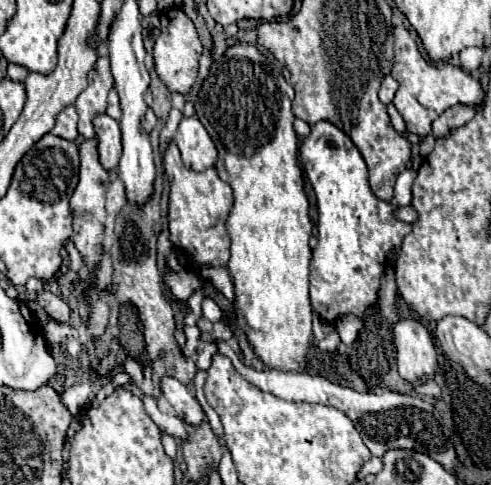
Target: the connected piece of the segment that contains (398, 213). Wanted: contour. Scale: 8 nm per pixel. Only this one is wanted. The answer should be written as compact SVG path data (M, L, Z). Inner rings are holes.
M395 208L393 216L395 216L397 220L407 222L407 224L415 224L415 220L419 218L419 216L417 216L417 212L415 212L415 208Z

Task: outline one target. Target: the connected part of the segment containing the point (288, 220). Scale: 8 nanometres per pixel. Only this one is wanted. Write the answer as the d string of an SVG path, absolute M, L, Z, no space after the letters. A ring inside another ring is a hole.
M239 42L225 50L221 60L211 64L209 78L201 84L195 100L195 116L215 140L219 158L217 172L223 182L233 188L235 204L227 220L231 238L229 272L237 292L239 326L245 330L255 354L275 370L301 370L307 360L307 350L313 344L309 302L309 260L311 260L311 218L309 200L305 196L303 170L297 160L297 134L293 130L293 86L283 74L259 52L257 46Z

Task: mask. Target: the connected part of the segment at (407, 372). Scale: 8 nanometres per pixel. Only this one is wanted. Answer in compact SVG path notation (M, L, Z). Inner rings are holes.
M401 318L395 324L393 334L399 374L405 380L415 382L421 376L433 374L437 370L437 350L429 330L421 322L413 318Z

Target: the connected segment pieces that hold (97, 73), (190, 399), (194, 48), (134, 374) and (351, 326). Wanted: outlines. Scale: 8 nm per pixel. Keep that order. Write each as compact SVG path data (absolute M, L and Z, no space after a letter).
M101 54L95 66L89 70L89 86L79 94L75 102L75 108L79 114L79 134L83 138L91 138L95 134L93 120L95 116L105 114L109 88L113 88L113 76L109 72L109 58Z
M165 376L161 380L161 392L169 400L169 404L175 408L177 416L187 424L187 426L199 426L205 420L205 412L197 398L187 390L185 384L181 384L177 378Z
M171 8L165 14L161 14L161 34L155 40L153 58L155 58L155 70L157 70L159 78L171 92L187 94L191 90L191 86L197 80L201 50L203 48L201 48L201 40L197 36L197 32L195 32L195 26L181 8Z
M127 356L125 362L123 362L123 368L125 368L125 372L133 378L133 382L135 382L137 386L141 386L141 380L143 380L143 368L141 368L139 360L133 358L133 356Z
M345 314L345 316L341 316L341 318L335 320L335 326L337 326L339 334L341 334L341 340L343 340L347 346L351 346L353 340L357 338L357 332L359 332L361 326L363 326L363 322L361 322L357 316L353 316L353 314Z

